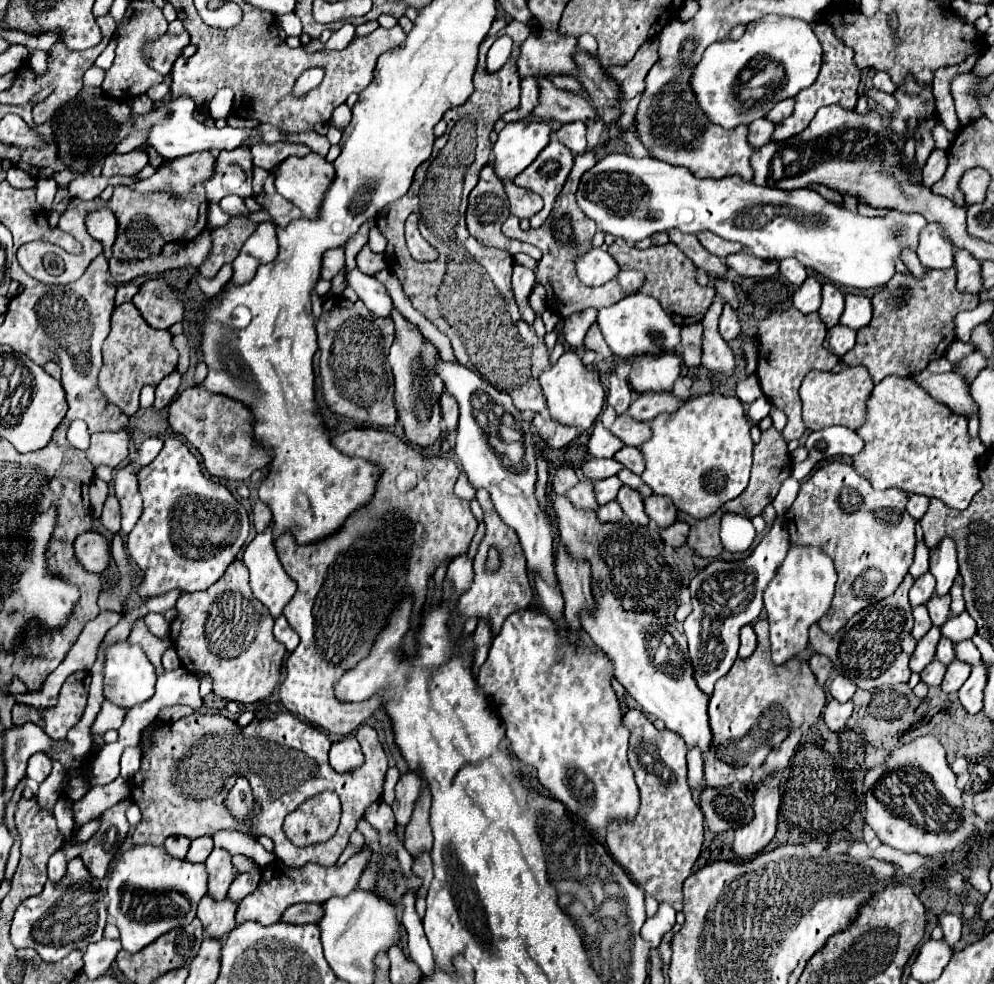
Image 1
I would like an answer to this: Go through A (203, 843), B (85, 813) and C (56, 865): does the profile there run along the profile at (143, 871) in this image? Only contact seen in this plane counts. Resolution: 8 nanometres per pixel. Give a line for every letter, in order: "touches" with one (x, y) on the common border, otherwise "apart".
A: touches (193, 862)
B: apart
C: apart

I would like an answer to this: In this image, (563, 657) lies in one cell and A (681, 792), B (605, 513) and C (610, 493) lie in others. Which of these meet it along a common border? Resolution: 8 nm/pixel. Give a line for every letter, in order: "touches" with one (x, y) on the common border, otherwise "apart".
A: touches (634, 778)
B: apart
C: apart

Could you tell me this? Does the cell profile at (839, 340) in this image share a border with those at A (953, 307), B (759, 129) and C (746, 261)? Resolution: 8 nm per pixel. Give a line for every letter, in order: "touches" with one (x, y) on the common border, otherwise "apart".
A: touches (854, 345)
B: apart
C: apart

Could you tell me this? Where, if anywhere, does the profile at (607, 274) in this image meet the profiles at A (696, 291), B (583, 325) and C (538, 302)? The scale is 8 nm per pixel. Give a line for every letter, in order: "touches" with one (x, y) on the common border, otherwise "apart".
A: touches (614, 259)
B: apart
C: apart

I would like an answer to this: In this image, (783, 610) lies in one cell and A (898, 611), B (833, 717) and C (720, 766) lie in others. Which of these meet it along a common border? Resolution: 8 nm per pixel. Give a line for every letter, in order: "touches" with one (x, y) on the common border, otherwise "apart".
A: touches (808, 631)
B: apart
C: touches (770, 648)

